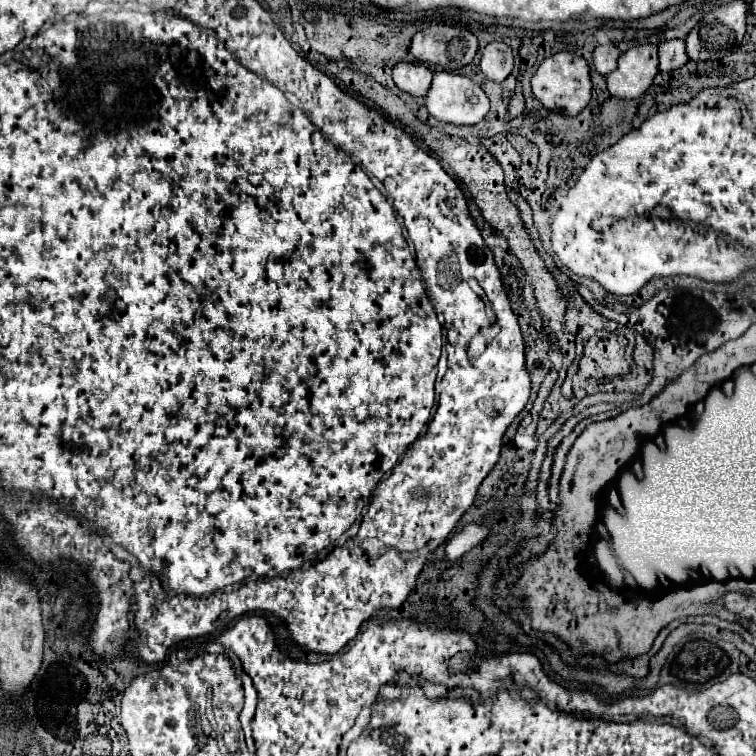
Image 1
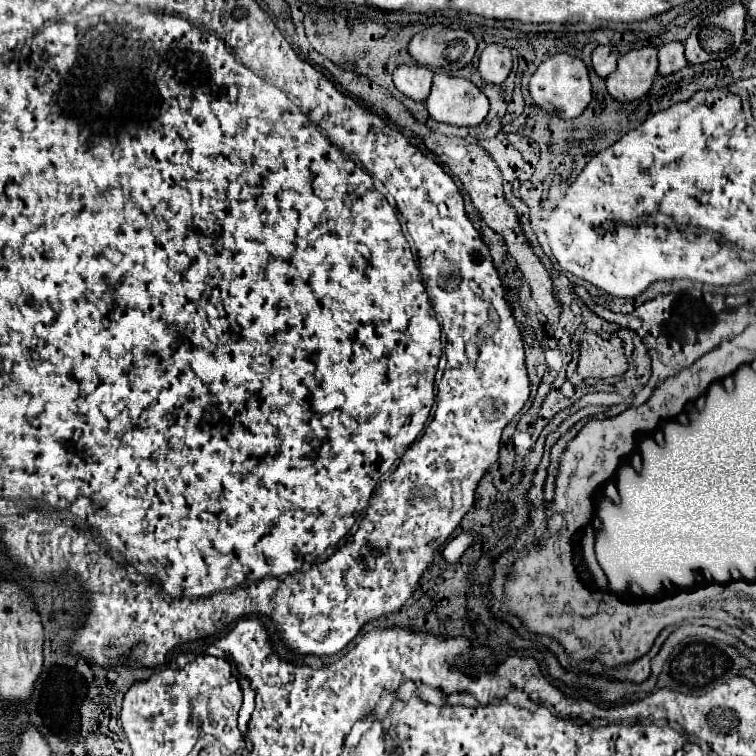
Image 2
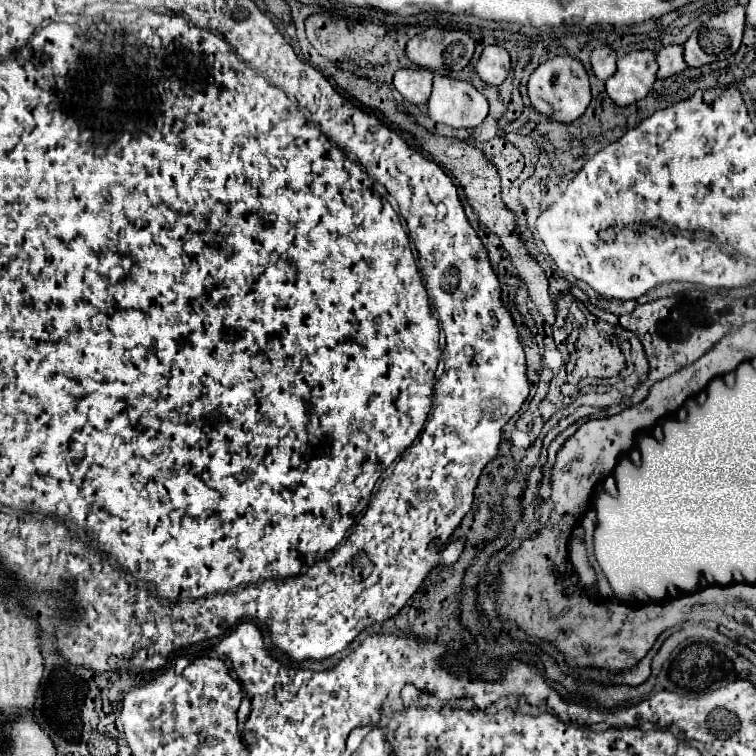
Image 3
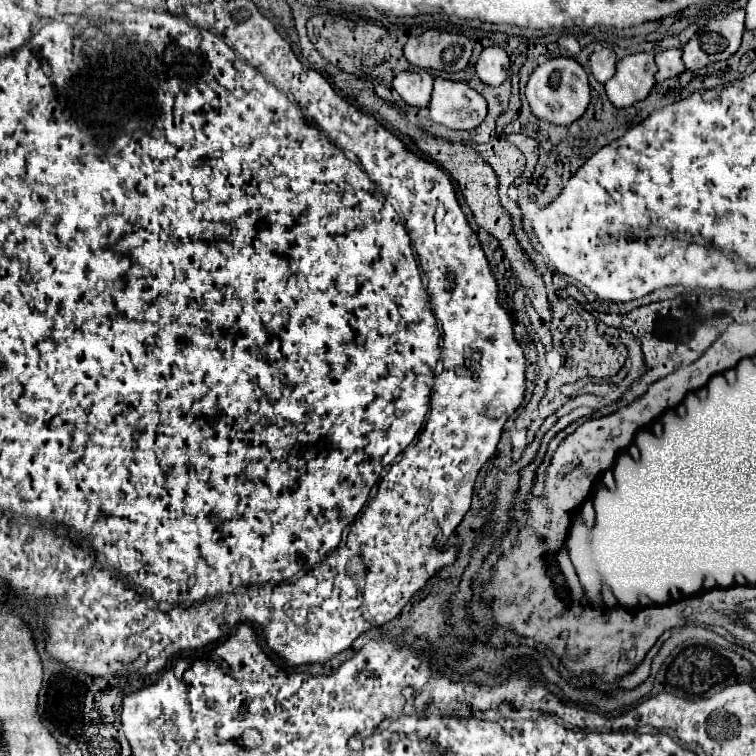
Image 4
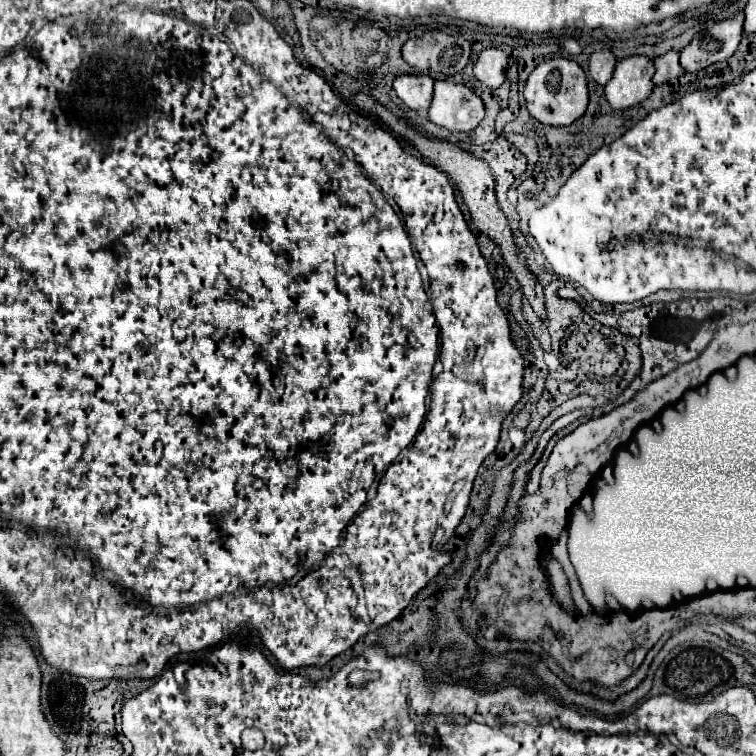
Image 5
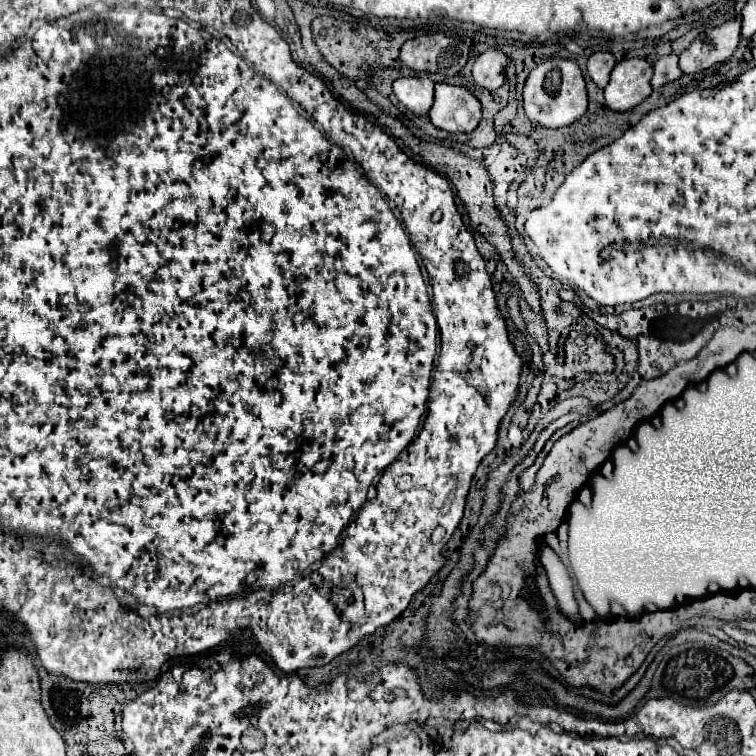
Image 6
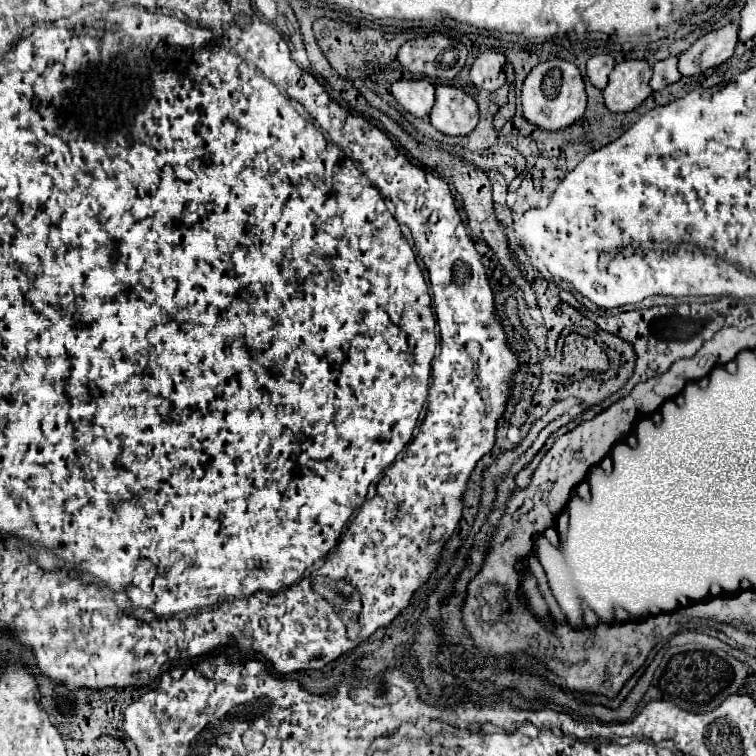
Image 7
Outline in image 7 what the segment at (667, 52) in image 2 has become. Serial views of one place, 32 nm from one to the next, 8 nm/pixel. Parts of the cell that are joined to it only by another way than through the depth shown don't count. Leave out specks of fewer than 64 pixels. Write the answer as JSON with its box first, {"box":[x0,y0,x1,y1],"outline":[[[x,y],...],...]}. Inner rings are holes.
{"box":[650,56,680,90],"outline":[[[670,56],[670,58],[664,58],[660,62],[654,64],[654,76],[650,80],[650,86],[654,90],[662,90],[664,86],[680,80],[680,72],[678,72],[678,58],[676,56]]]}

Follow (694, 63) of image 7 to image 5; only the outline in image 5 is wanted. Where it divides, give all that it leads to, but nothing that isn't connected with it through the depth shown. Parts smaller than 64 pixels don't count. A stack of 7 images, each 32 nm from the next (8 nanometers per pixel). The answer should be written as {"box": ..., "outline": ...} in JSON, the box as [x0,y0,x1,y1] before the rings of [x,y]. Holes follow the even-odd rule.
{"box":[680,12,744,72],"outline":[[[736,12],[734,16],[714,24],[706,34],[692,38],[692,42],[680,52],[680,64],[686,72],[696,72],[706,68],[708,64],[730,58],[742,38],[744,12]]]}

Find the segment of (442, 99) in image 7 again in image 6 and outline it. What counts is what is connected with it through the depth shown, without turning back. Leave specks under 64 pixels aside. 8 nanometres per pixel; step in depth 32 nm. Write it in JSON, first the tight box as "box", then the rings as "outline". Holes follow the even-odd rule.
{"box":[428,82,482,134],"outline":[[[438,82],[428,118],[436,128],[450,134],[472,132],[482,118],[482,104],[464,86]]]}

